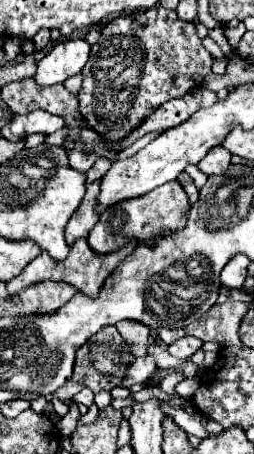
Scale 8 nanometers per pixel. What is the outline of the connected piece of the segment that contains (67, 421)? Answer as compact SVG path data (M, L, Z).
M72 402L68 414L62 417L61 421L56 425L61 436L70 436L78 426L78 419L80 417L77 403Z

